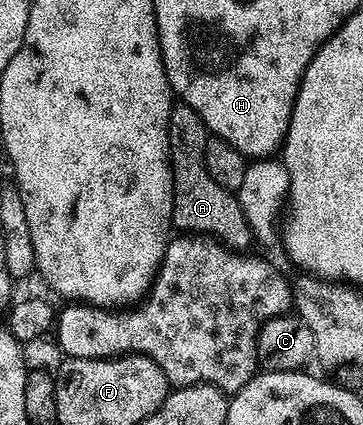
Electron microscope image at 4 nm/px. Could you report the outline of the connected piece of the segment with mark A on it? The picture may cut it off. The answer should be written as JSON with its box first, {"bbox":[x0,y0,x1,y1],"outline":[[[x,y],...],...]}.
{"bbox":[168,103,253,251],"outline":[[[176,103],[172,106],[168,124],[168,154],[172,156],[172,228],[184,235],[199,235],[219,242],[231,251],[244,251],[253,244],[250,223],[239,206],[237,194],[222,187],[210,177],[206,169],[206,143],[209,139],[206,123],[190,106]]]}

